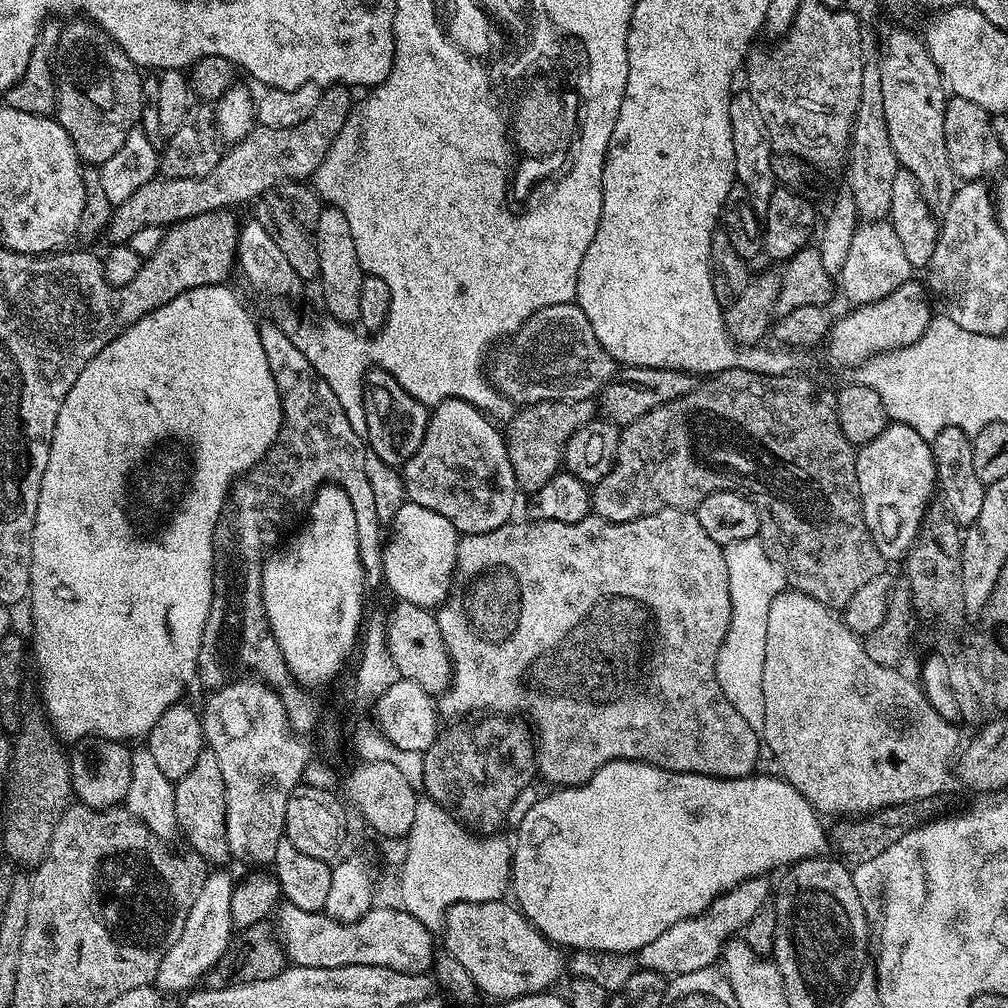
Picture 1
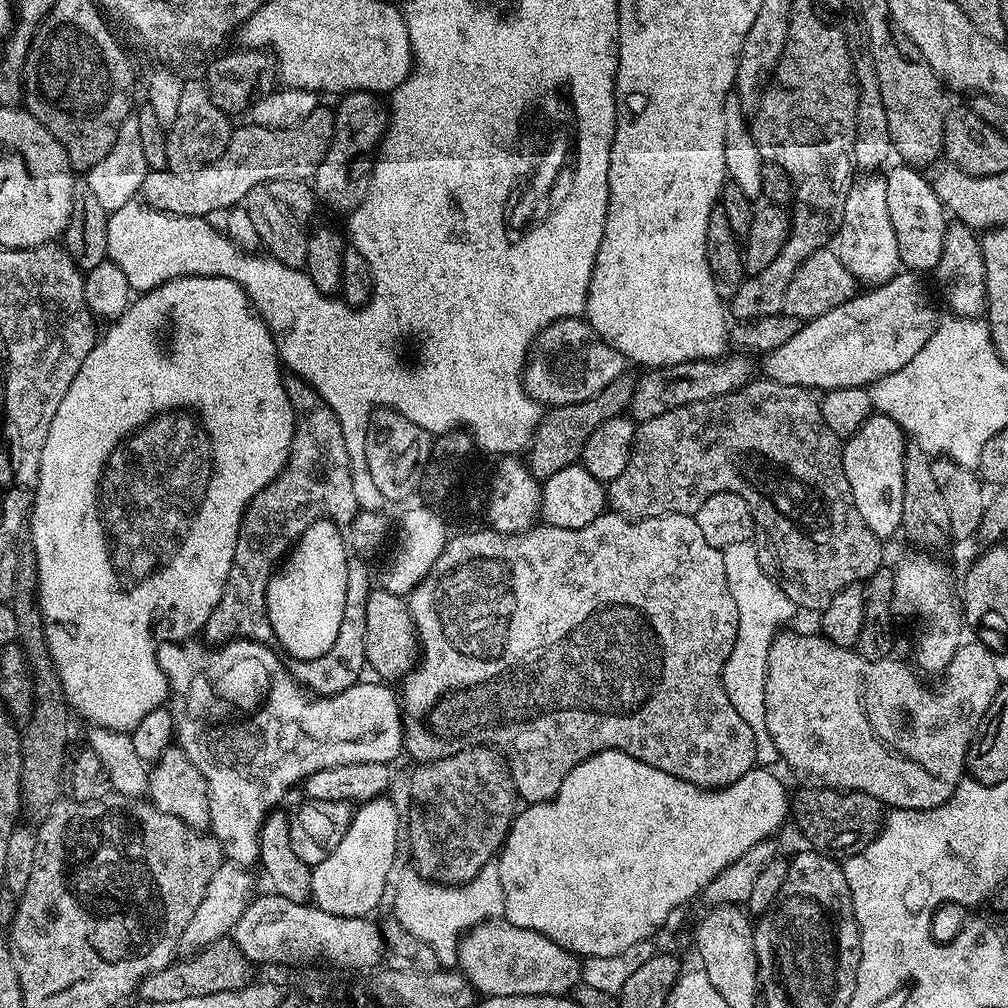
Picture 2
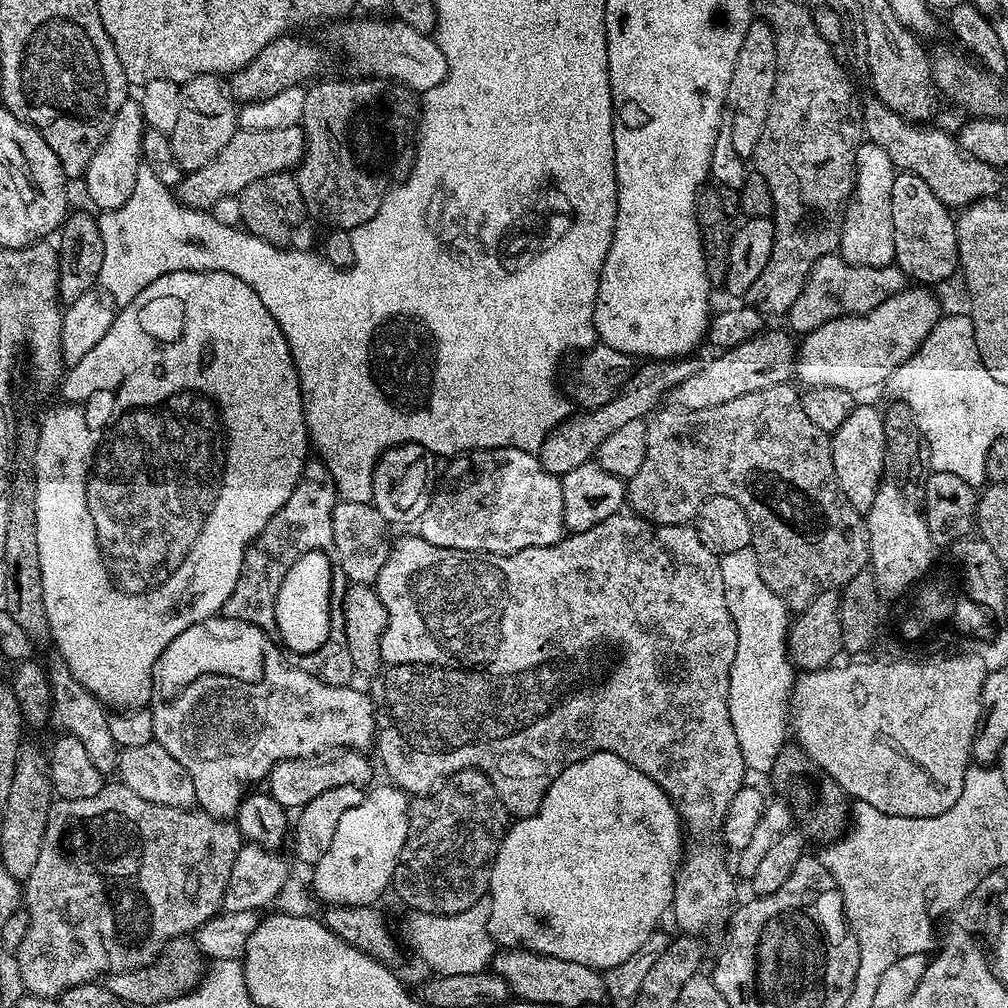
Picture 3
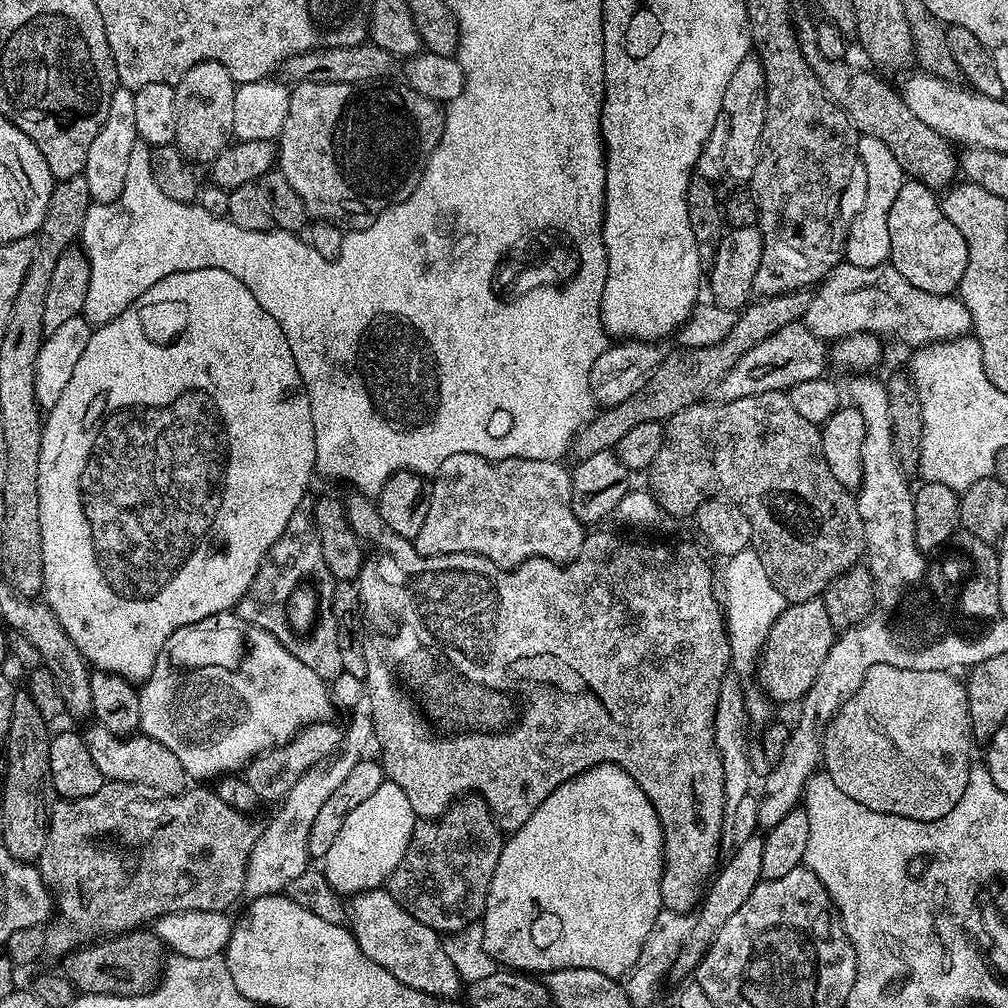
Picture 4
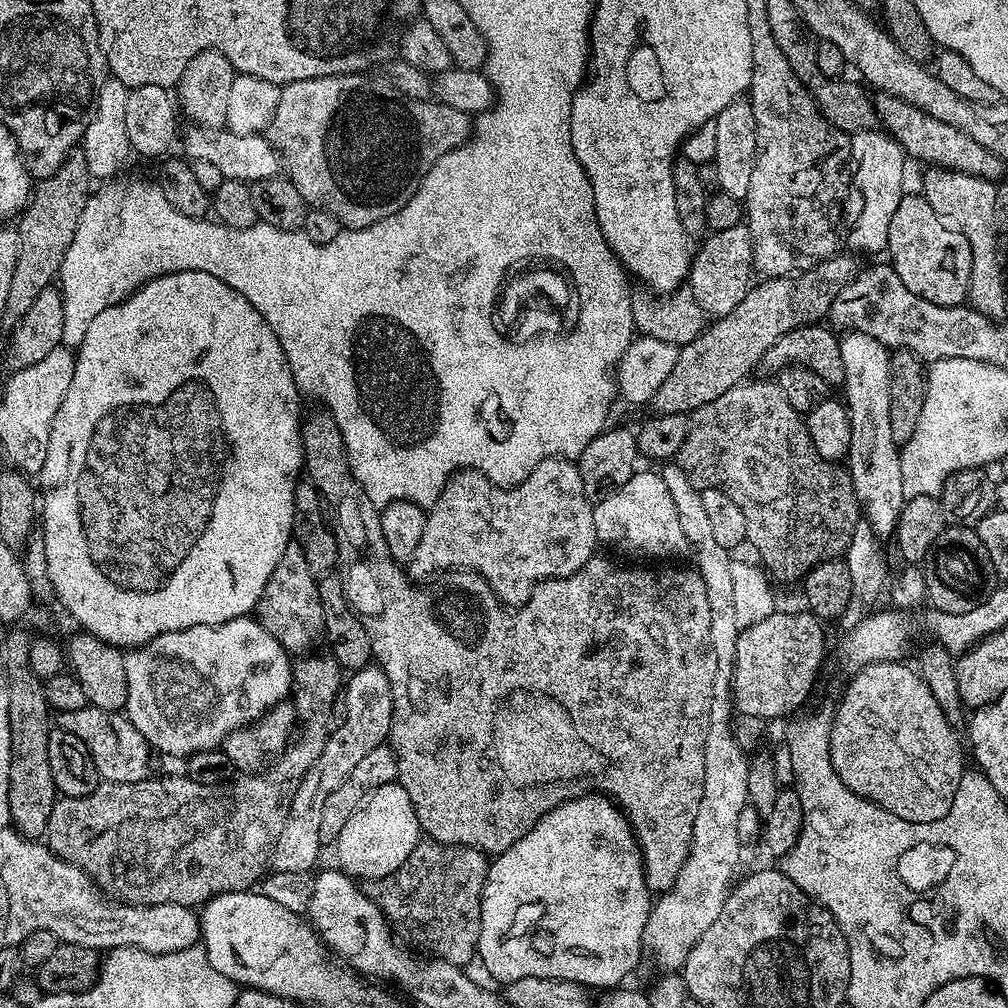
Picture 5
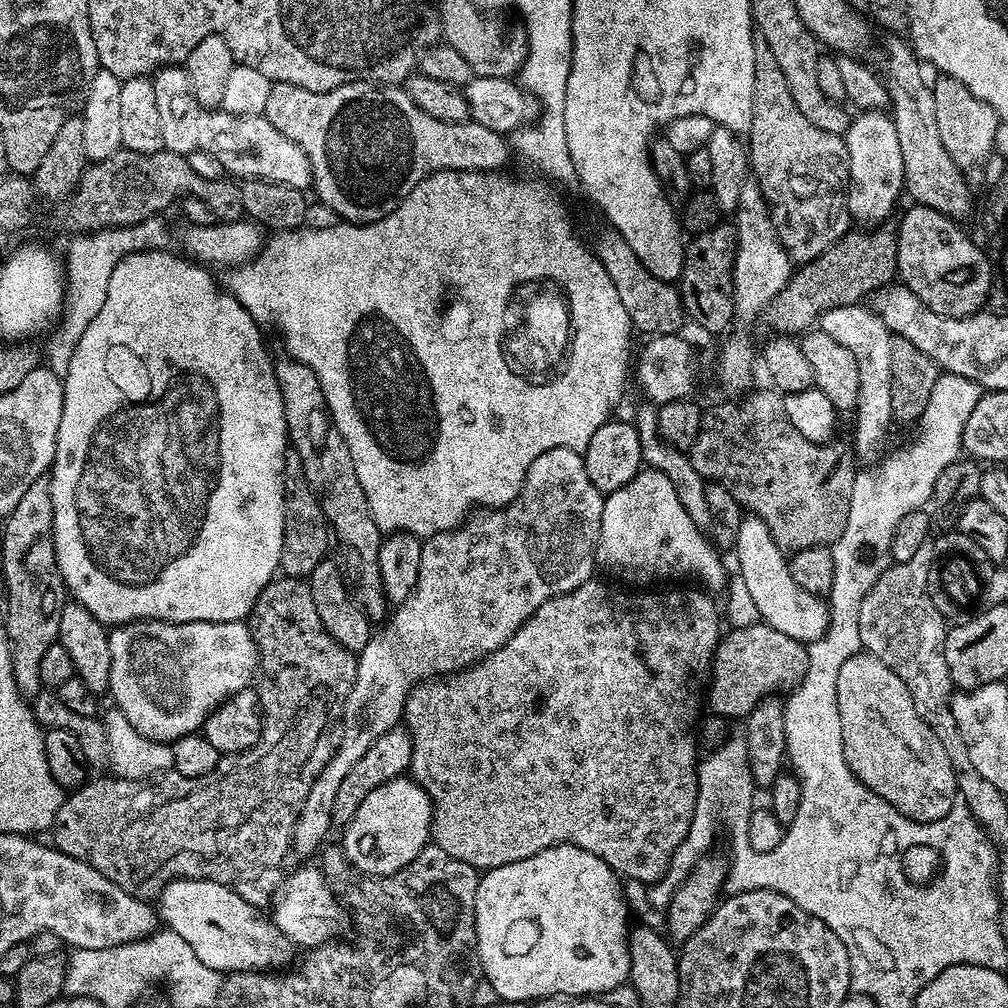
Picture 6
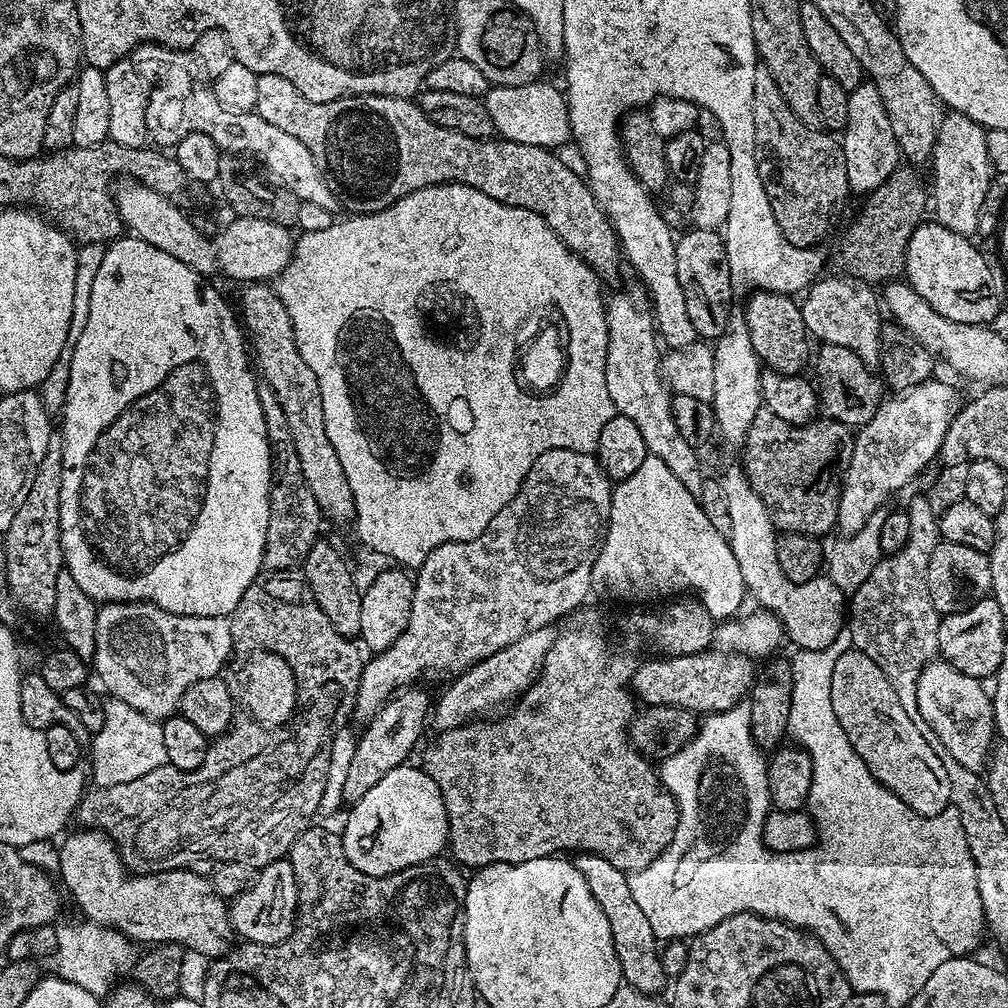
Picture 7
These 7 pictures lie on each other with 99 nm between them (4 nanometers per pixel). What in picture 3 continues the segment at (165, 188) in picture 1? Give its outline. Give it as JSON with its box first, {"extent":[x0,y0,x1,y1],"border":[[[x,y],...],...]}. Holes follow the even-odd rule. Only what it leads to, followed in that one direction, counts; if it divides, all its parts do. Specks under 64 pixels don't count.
{"extent":[174,126,306,210],"border":[[[300,126],[286,130],[238,130],[207,166],[183,173],[174,195],[188,208],[210,210],[219,199],[235,196],[246,186],[263,182],[270,174],[295,169],[304,156],[305,147],[306,133]]]}

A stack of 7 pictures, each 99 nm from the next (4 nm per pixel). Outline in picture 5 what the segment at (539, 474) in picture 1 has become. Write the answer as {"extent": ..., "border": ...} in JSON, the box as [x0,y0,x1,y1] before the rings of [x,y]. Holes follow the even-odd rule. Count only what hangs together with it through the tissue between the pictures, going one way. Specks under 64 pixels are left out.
{"extent":[650,254,858,414],"border":[[[837,254],[826,258],[822,262],[818,262],[818,266],[805,272],[798,272],[790,276],[764,278],[753,283],[746,298],[742,298],[742,302],[738,302],[738,306],[734,306],[734,310],[730,310],[730,314],[713,319],[700,333],[700,336],[694,338],[694,342],[680,348],[678,362],[674,362],[674,370],[670,370],[666,382],[662,382],[662,386],[658,386],[656,395],[650,401],[651,407],[654,406],[653,409],[662,414],[697,412],[702,406],[706,406],[706,402],[714,402],[714,398],[722,398],[722,394],[726,394],[726,390],[730,390],[734,385],[749,377],[746,375],[755,368],[756,364],[758,366],[763,361],[766,350],[770,350],[770,346],[774,346],[774,342],[778,342],[778,338],[782,338],[782,334],[790,334],[790,330],[798,330],[807,324],[823,321],[831,313],[834,298],[838,298],[838,294],[842,294],[842,290],[846,286],[850,286],[850,282],[856,277],[858,271],[857,257],[852,254],[844,255]]]}

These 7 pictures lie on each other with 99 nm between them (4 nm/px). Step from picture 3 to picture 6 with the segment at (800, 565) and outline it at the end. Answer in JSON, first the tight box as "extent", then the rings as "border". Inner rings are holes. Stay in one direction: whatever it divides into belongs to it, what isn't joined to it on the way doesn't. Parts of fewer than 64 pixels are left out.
{"extent":[690,390,858,553],"border":[[[752,390],[743,397],[745,400],[741,404],[720,404],[717,408],[707,409],[704,412],[704,417],[698,430],[698,438],[694,438],[694,446],[690,450],[694,470],[698,470],[698,474],[704,481],[726,486],[726,490],[730,490],[730,494],[734,494],[734,498],[740,504],[741,509],[757,516],[769,527],[774,542],[785,553],[801,552],[810,546],[818,546],[819,544],[831,546],[840,537],[842,530],[846,530],[846,514],[850,514],[850,493],[854,491],[854,478],[858,471],[858,457],[847,443],[845,443],[846,445],[836,444],[837,442],[815,444],[810,442],[810,438],[802,438],[802,434],[798,434],[798,430],[794,430],[794,426],[790,426],[790,418],[786,418],[784,396],[775,390],[767,391],[756,392],[756,390]]]}

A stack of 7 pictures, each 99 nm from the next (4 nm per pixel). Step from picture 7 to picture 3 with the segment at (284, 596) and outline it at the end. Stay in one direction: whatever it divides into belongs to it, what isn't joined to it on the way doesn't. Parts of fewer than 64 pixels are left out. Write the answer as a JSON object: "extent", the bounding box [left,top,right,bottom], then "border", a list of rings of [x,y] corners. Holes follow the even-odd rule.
{"extent":[14,783,242,998],"border":[[[105,783],[94,798],[81,800],[57,799],[48,815],[46,838],[42,838],[42,850],[38,853],[38,863],[22,888],[22,902],[28,914],[26,938],[14,950],[18,966],[21,968],[22,982],[25,989],[33,996],[59,998],[68,988],[79,984],[99,981],[114,972],[129,972],[131,968],[146,968],[160,955],[175,936],[187,936],[195,933],[208,920],[221,911],[226,886],[230,882],[230,870],[234,870],[234,858],[242,846],[240,829],[235,823],[219,816],[212,816],[203,810],[162,806],[138,798],[134,790],[122,783]]]}

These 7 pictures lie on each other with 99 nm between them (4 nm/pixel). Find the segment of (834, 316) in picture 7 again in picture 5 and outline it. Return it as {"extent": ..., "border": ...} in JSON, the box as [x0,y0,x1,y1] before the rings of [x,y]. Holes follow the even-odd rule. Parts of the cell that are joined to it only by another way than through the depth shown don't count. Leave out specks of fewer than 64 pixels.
{"extent":[839,330,902,501],"border":[[[848,330],[839,337],[842,350],[843,403],[850,418],[850,450],[846,467],[852,473],[856,501],[868,500],[868,484],[896,484],[902,488],[900,448],[890,430],[890,352],[870,334]]]}

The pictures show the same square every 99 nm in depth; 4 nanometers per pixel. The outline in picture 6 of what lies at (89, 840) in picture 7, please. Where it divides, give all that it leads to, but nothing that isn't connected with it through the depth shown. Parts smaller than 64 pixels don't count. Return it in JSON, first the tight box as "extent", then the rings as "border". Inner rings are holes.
{"extent":[158,880,294,974],"border":[[[171,880],[160,893],[158,893],[158,916],[163,927],[176,932],[197,954],[199,962],[212,967],[221,974],[230,972],[262,972],[265,970],[280,970],[292,960],[294,945],[269,923],[259,916],[257,905],[248,904],[237,895],[235,889],[227,883],[218,880]]]}

